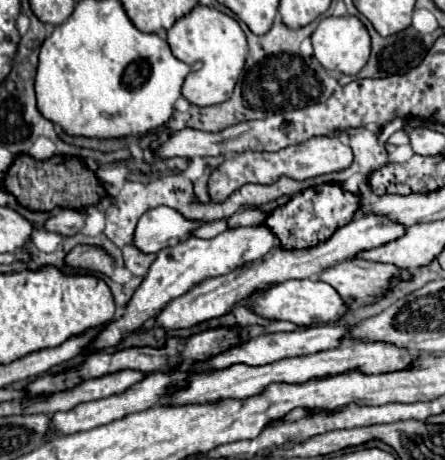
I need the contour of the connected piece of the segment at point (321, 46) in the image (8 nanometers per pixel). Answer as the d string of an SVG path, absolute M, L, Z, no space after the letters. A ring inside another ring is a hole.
M329 16L319 22L315 32L311 34L313 40L313 50L315 58L319 64L327 70L339 70L343 74L357 74L369 60L371 52L371 42L369 42L369 32L365 24L357 16Z

